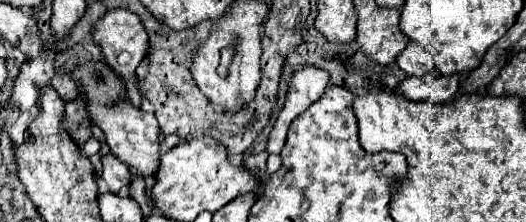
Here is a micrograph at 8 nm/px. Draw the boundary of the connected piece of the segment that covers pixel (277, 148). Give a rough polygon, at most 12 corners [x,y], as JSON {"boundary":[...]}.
{"boundary":[[315,65],[293,73],[273,125],[269,153],[281,153],[289,123],[323,95],[329,73]]}

